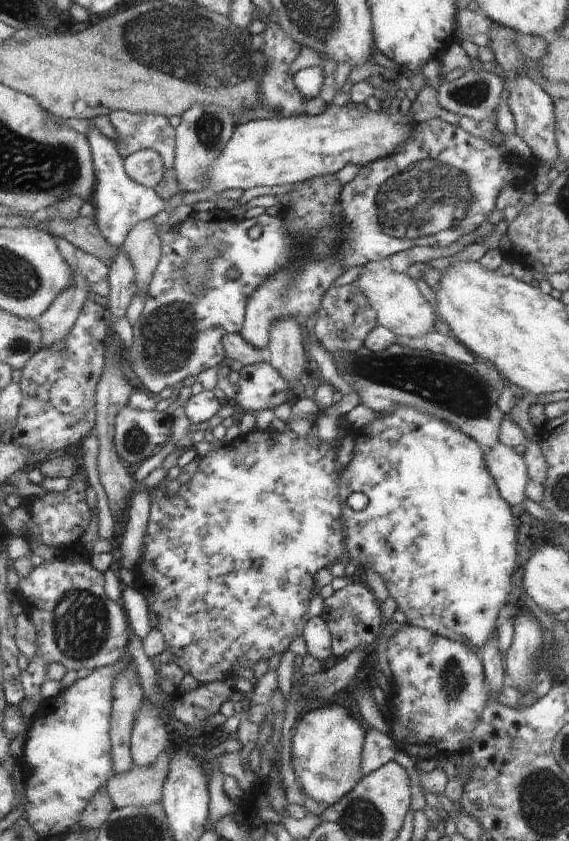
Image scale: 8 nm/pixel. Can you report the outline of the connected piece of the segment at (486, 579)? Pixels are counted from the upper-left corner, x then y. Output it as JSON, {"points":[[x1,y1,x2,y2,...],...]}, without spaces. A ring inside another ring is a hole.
{"points":[[396,406,392,410,386,410,386,413,383,411,377,411,377,413,378,417,375,420,366,424,364,428,360,428,360,434,354,438,352,460,346,466,340,466,338,474,338,498,340,499,341,515,346,519,345,551,359,566,360,572,372,568,382,578,390,597,396,602,400,612,406,616,409,625,430,630,434,635,450,638,454,642,468,646,470,650,480,653,499,624,501,610,505,608,508,600,510,580,519,563,520,557,517,556,517,549,523,534,518,534,516,518,520,518,520,515,508,506,508,502,504,498,500,497,497,485,484,464,485,452,474,438,470,438,462,430,454,428,452,424,448,424,428,412,414,410,412,406],[355,492,362,492,368,497,368,506,361,512,352,510,347,504,346,499]]}

